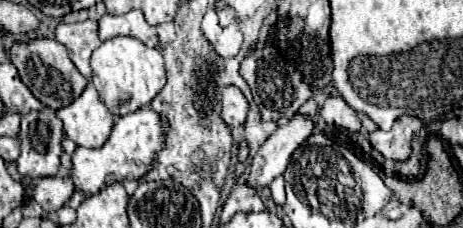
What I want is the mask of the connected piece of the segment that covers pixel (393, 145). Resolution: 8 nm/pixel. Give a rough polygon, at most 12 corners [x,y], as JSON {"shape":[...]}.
{"shape":[[397,118],[389,132],[375,130],[369,142],[389,160],[407,160],[419,118]]}

